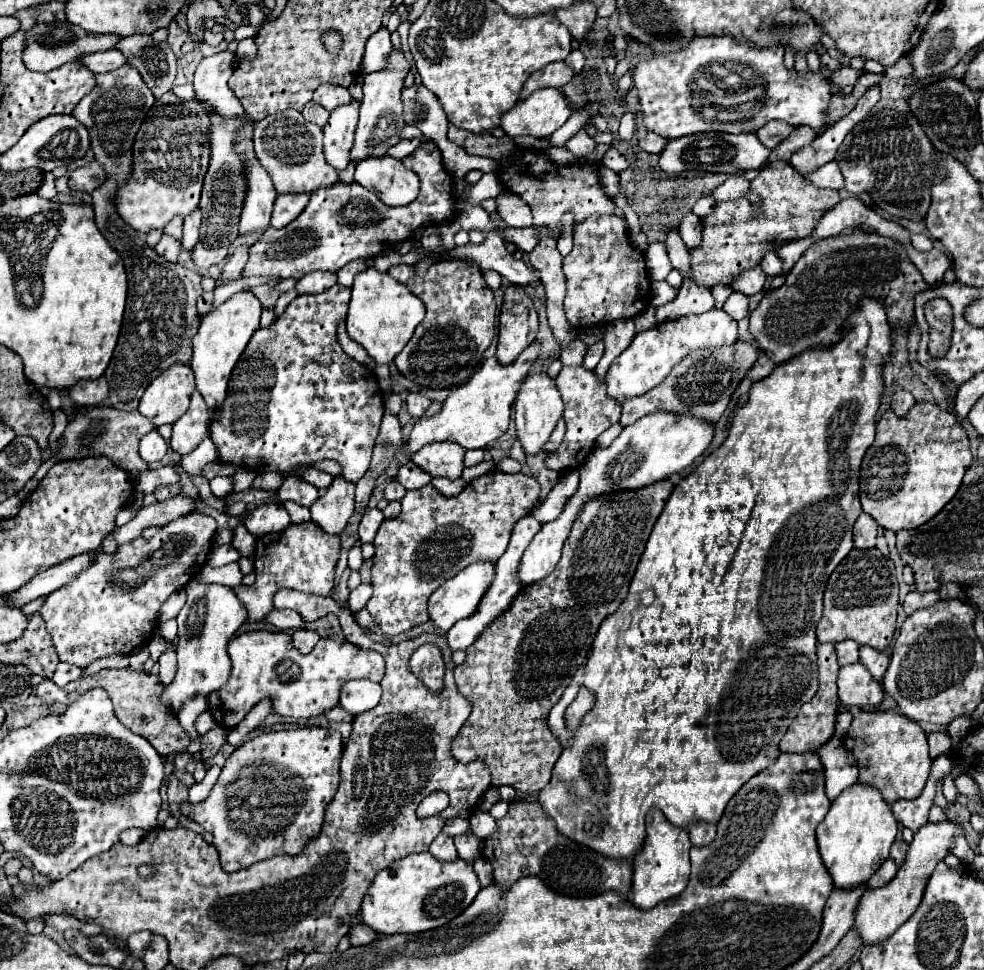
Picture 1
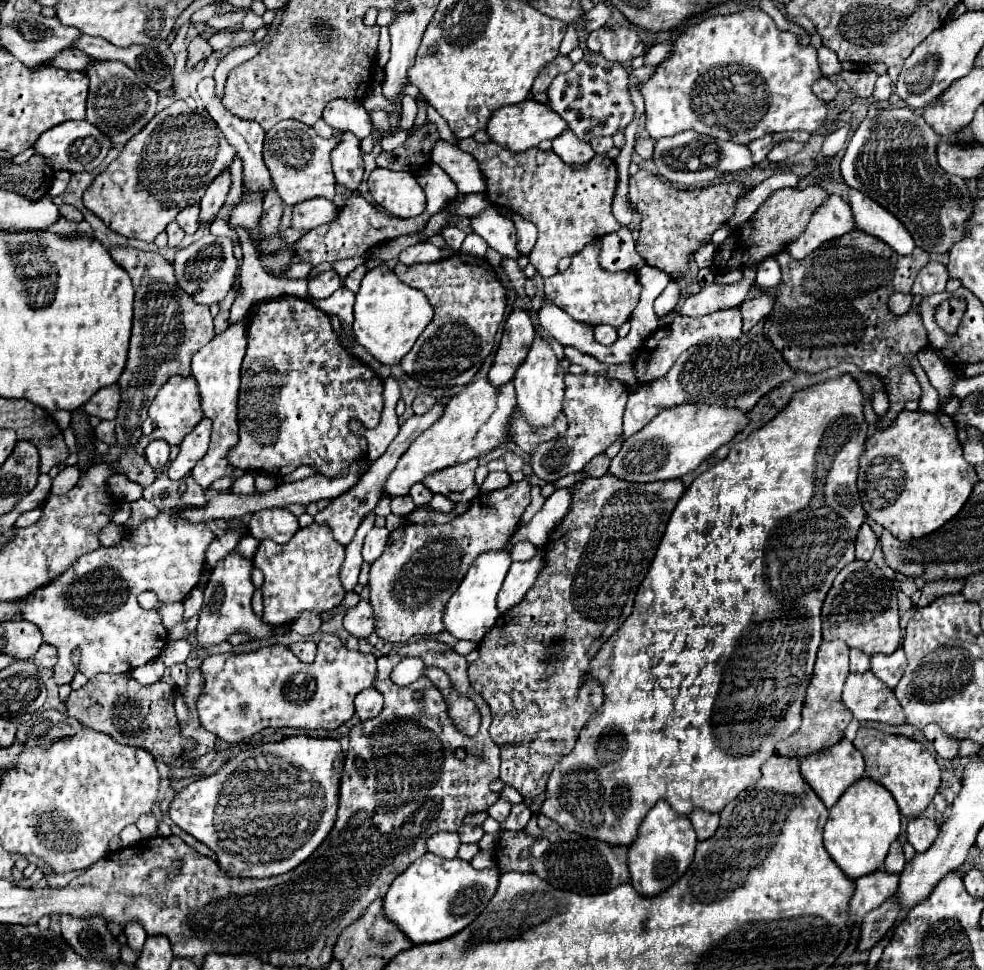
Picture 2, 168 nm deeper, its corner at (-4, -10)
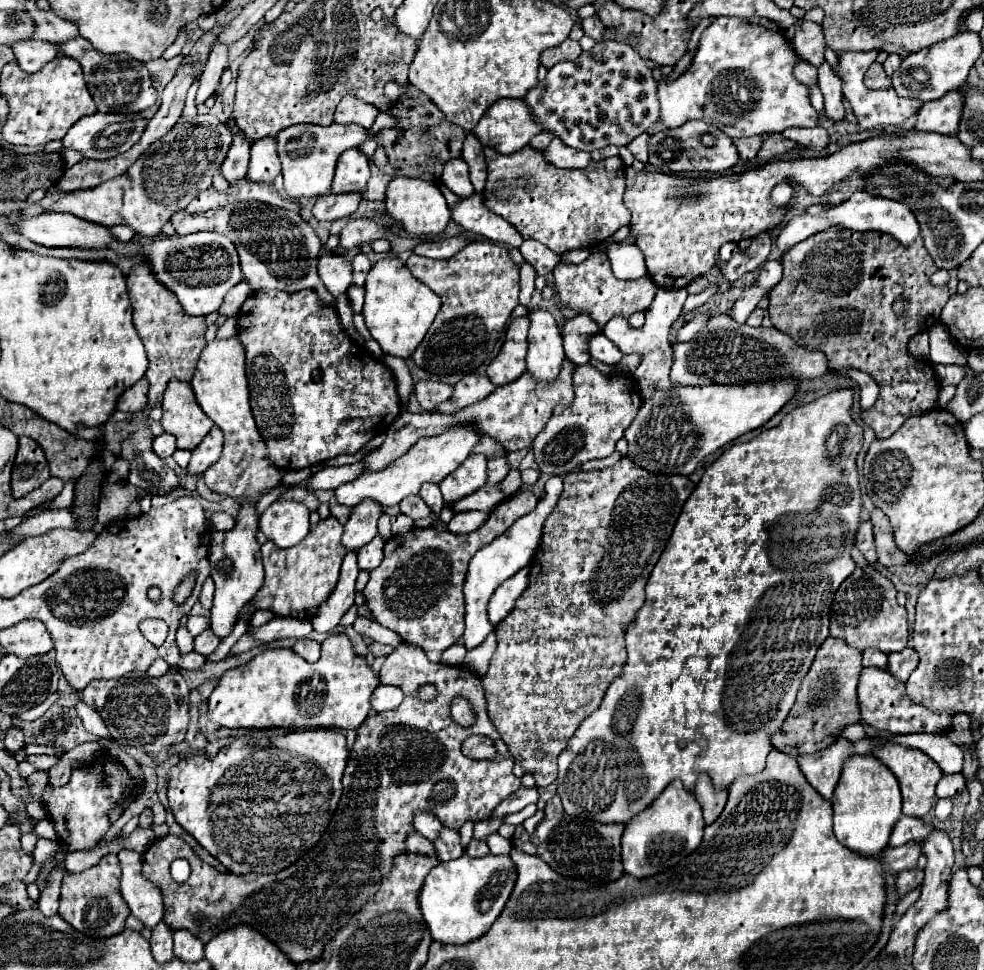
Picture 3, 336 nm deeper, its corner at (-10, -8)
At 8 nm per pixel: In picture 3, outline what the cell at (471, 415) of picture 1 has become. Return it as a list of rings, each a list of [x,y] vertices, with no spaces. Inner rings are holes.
[[[457,426],[441,436],[431,436],[419,440],[413,448],[409,448],[403,456],[399,456],[395,462],[391,462],[387,468],[379,472],[365,472],[357,480],[341,484],[335,490],[335,498],[343,506],[357,506],[363,500],[373,500],[381,506],[395,506],[399,504],[405,496],[419,494],[421,484],[425,482],[435,482],[439,484],[445,476],[449,476],[473,450],[475,442],[479,440],[479,432],[475,432],[471,426]]]

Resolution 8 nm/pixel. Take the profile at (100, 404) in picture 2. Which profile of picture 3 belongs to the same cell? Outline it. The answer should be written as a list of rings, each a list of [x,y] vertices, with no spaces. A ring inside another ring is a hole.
[[[141,378],[135,386],[123,392],[123,396],[117,402],[117,408],[123,412],[139,412],[147,406],[147,378]]]

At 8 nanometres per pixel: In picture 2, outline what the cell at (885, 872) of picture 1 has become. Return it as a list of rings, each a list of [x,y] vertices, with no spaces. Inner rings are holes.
[[[897,840],[893,846],[891,846],[891,850],[889,850],[889,856],[887,856],[887,860],[885,860],[885,870],[887,872],[893,872],[893,874],[899,874],[901,870],[903,870],[903,866],[905,866],[905,856],[903,856],[903,844]]]

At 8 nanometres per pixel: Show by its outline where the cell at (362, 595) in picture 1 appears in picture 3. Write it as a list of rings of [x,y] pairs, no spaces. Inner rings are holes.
[[[357,616],[353,628],[355,628],[361,636],[367,636],[367,638],[371,638],[371,640],[375,640],[375,642],[389,644],[389,646],[393,646],[393,648],[401,644],[399,634],[395,634],[393,630],[377,624],[373,618],[361,618],[361,616]]]

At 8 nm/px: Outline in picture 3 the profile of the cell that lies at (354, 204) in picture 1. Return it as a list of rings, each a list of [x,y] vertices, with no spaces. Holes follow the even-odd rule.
[[[351,218],[347,228],[343,228],[343,232],[339,234],[339,246],[345,250],[351,250],[355,246],[361,244],[369,244],[377,238],[385,238],[385,230],[379,228],[373,220],[367,218]]]

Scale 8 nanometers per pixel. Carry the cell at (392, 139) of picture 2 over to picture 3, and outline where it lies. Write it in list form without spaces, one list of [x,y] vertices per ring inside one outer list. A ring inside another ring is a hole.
[[[295,124],[277,134],[277,152],[283,164],[285,192],[289,198],[301,196],[321,196],[331,188],[331,180],[335,174],[335,164],[341,152],[347,148],[357,148],[367,138],[365,130],[355,124],[331,124],[331,126],[315,126],[315,124]]]

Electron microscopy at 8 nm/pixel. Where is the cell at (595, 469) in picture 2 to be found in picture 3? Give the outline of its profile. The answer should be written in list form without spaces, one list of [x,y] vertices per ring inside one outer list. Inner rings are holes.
[[[613,452],[613,454],[611,454],[611,456],[607,456],[607,458],[585,462],[585,464],[581,466],[581,470],[603,470],[603,468],[609,468],[609,466],[613,466],[613,464],[615,464],[619,458],[621,458],[621,454],[619,454],[619,452]]]

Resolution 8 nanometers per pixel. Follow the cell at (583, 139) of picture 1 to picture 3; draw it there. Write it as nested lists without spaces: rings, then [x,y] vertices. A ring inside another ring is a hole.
[[[553,138],[549,146],[543,150],[545,162],[557,166],[557,168],[585,168],[591,162],[589,152],[583,150],[571,150],[569,146],[563,146],[559,138]]]

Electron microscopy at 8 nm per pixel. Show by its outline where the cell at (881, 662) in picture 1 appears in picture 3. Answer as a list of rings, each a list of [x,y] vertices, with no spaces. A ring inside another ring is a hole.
[[[907,646],[905,650],[893,652],[893,654],[889,656],[889,672],[891,672],[897,680],[905,682],[905,680],[911,676],[911,672],[915,670],[917,662],[919,662],[919,654],[915,652],[913,646]]]

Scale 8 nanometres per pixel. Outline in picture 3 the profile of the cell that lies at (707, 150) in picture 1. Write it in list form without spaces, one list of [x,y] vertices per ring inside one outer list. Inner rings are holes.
[[[691,120],[675,130],[659,130],[649,138],[649,164],[661,168],[667,166],[671,172],[725,172],[739,162],[737,148],[731,138],[723,134],[719,128]]]

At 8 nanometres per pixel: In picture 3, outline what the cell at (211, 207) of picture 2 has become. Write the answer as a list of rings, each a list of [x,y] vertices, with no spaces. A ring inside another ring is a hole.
[[[229,128],[233,134],[233,142],[231,142],[231,150],[227,152],[227,158],[221,164],[221,172],[225,176],[227,182],[235,182],[239,178],[243,178],[247,174],[247,166],[249,166],[249,150],[251,150],[251,140],[245,138],[239,128]]]

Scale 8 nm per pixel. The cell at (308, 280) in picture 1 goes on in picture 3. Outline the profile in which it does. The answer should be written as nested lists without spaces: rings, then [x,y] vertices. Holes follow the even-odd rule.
[[[327,252],[319,258],[319,278],[333,296],[343,294],[351,284],[351,258],[345,254]]]

